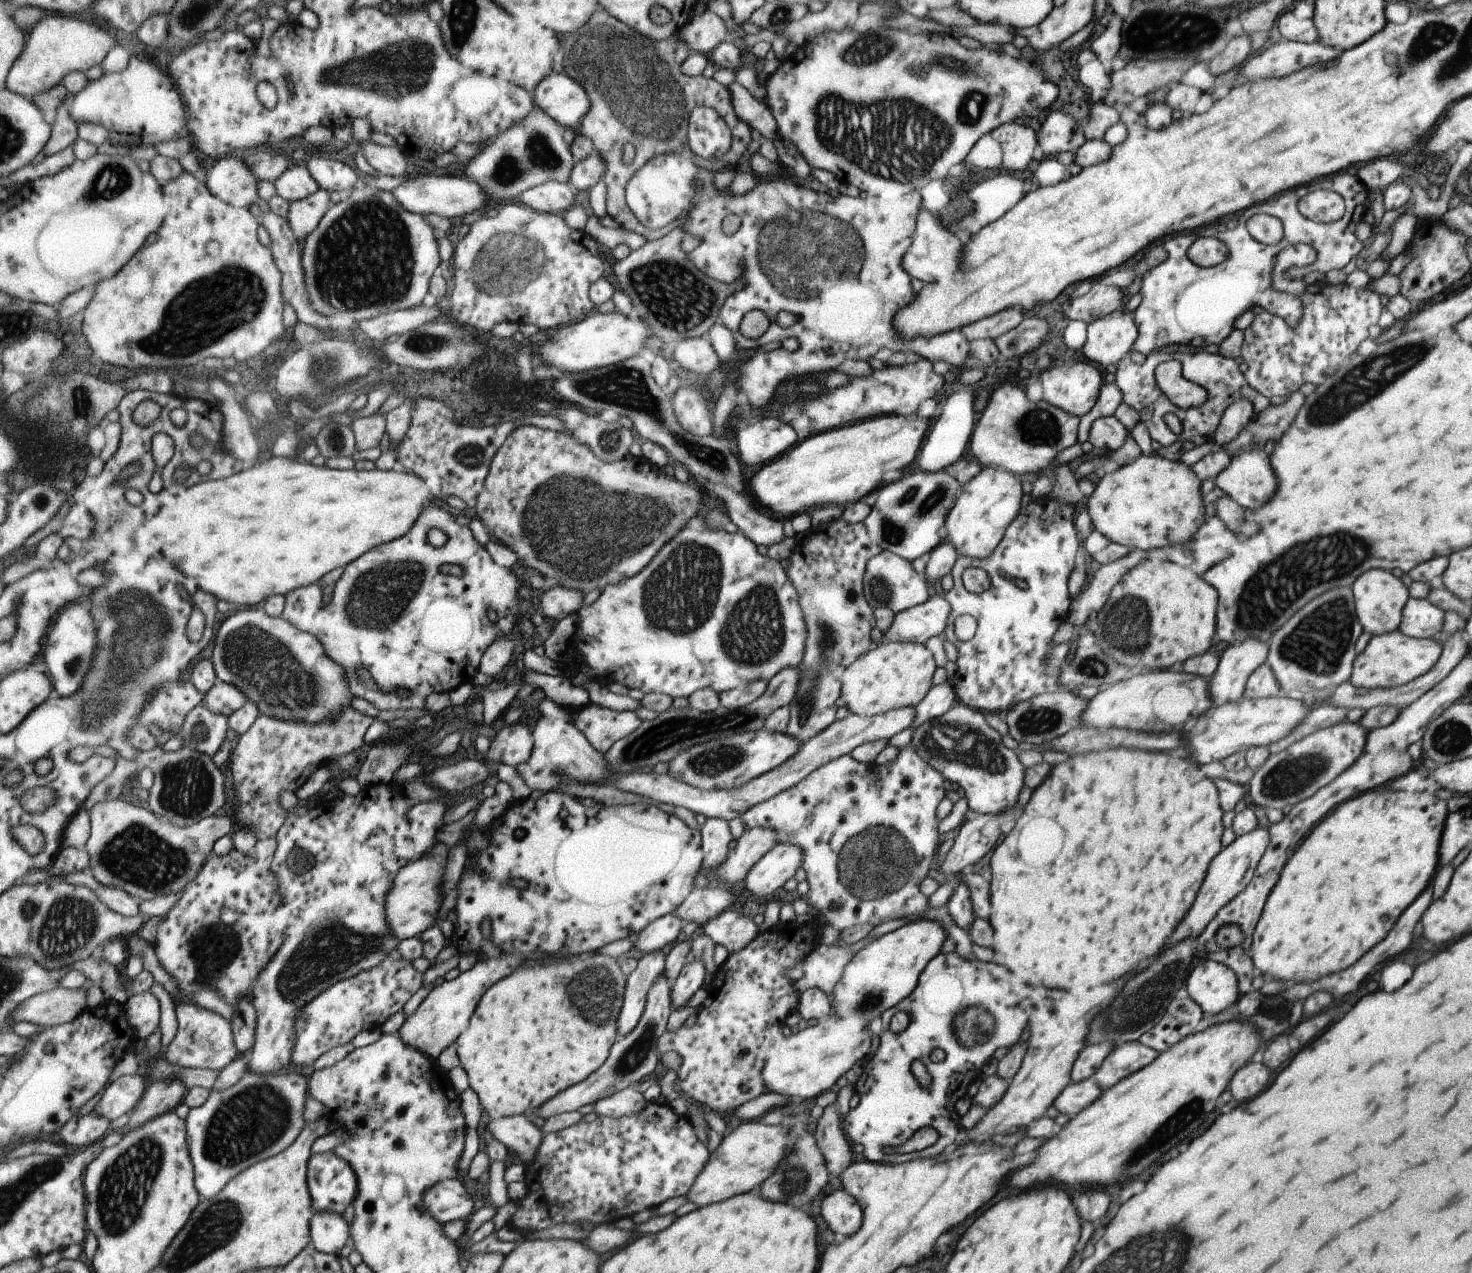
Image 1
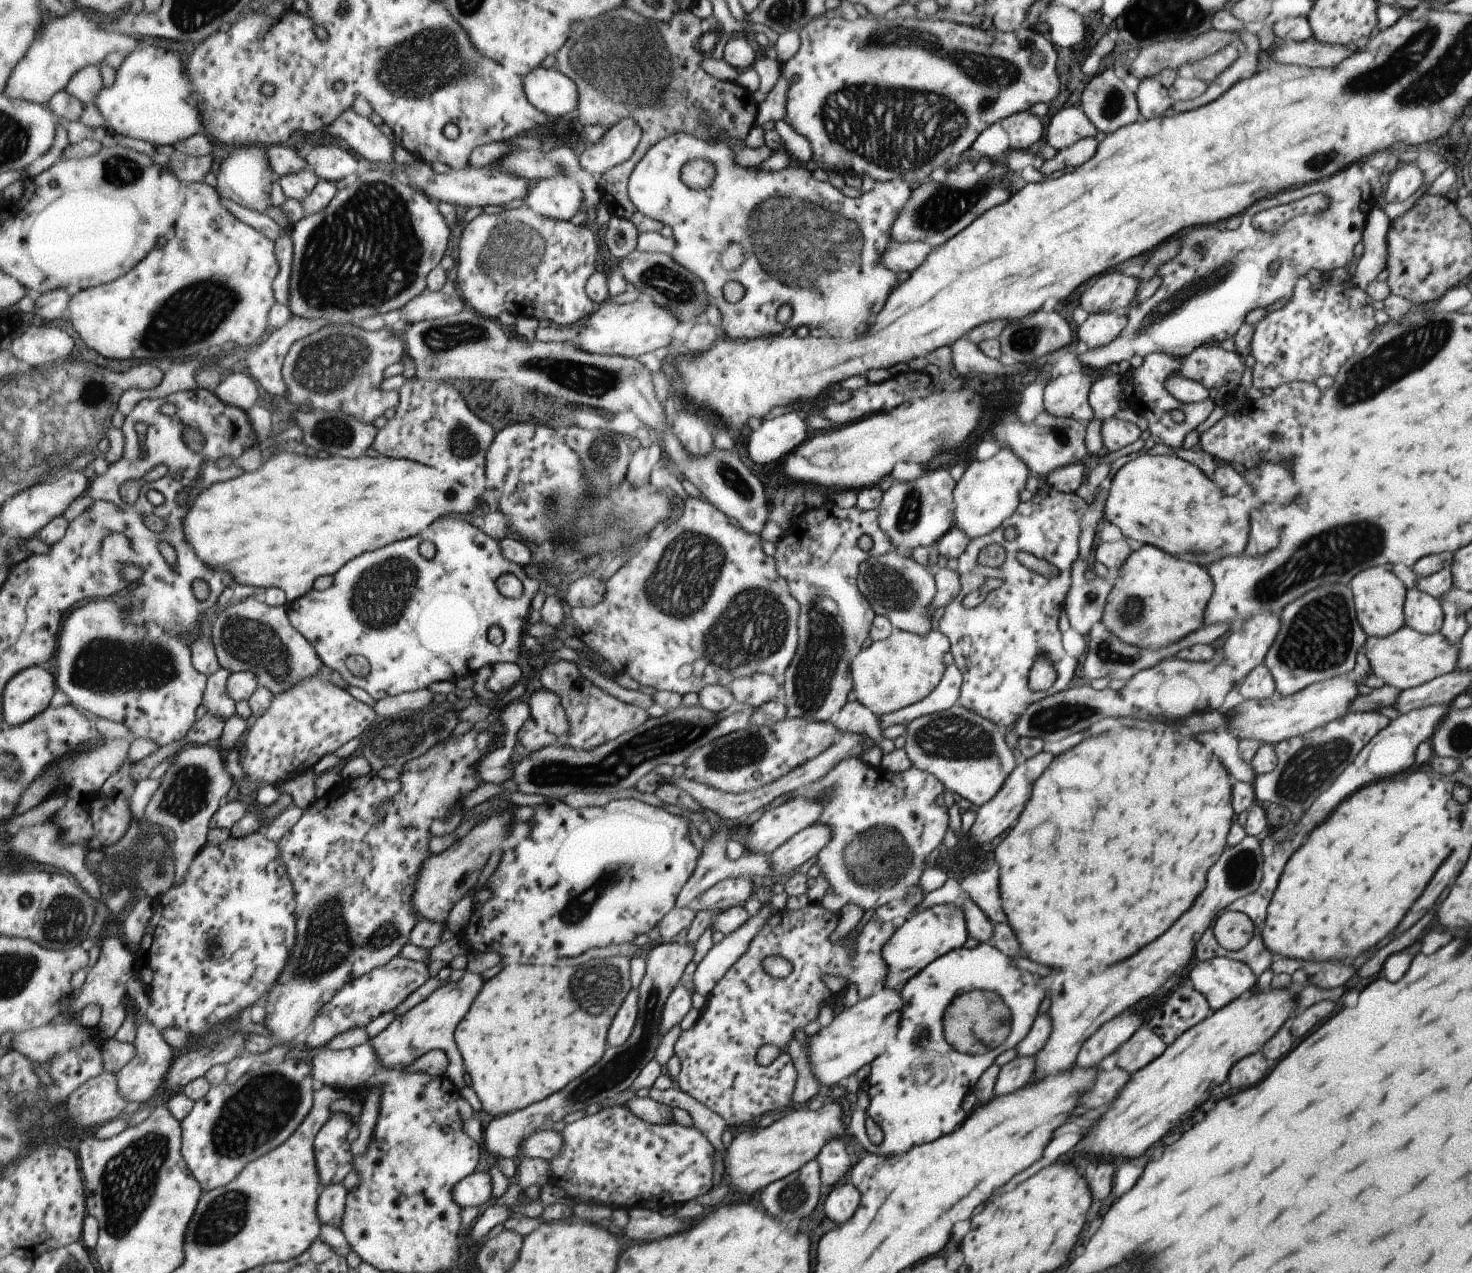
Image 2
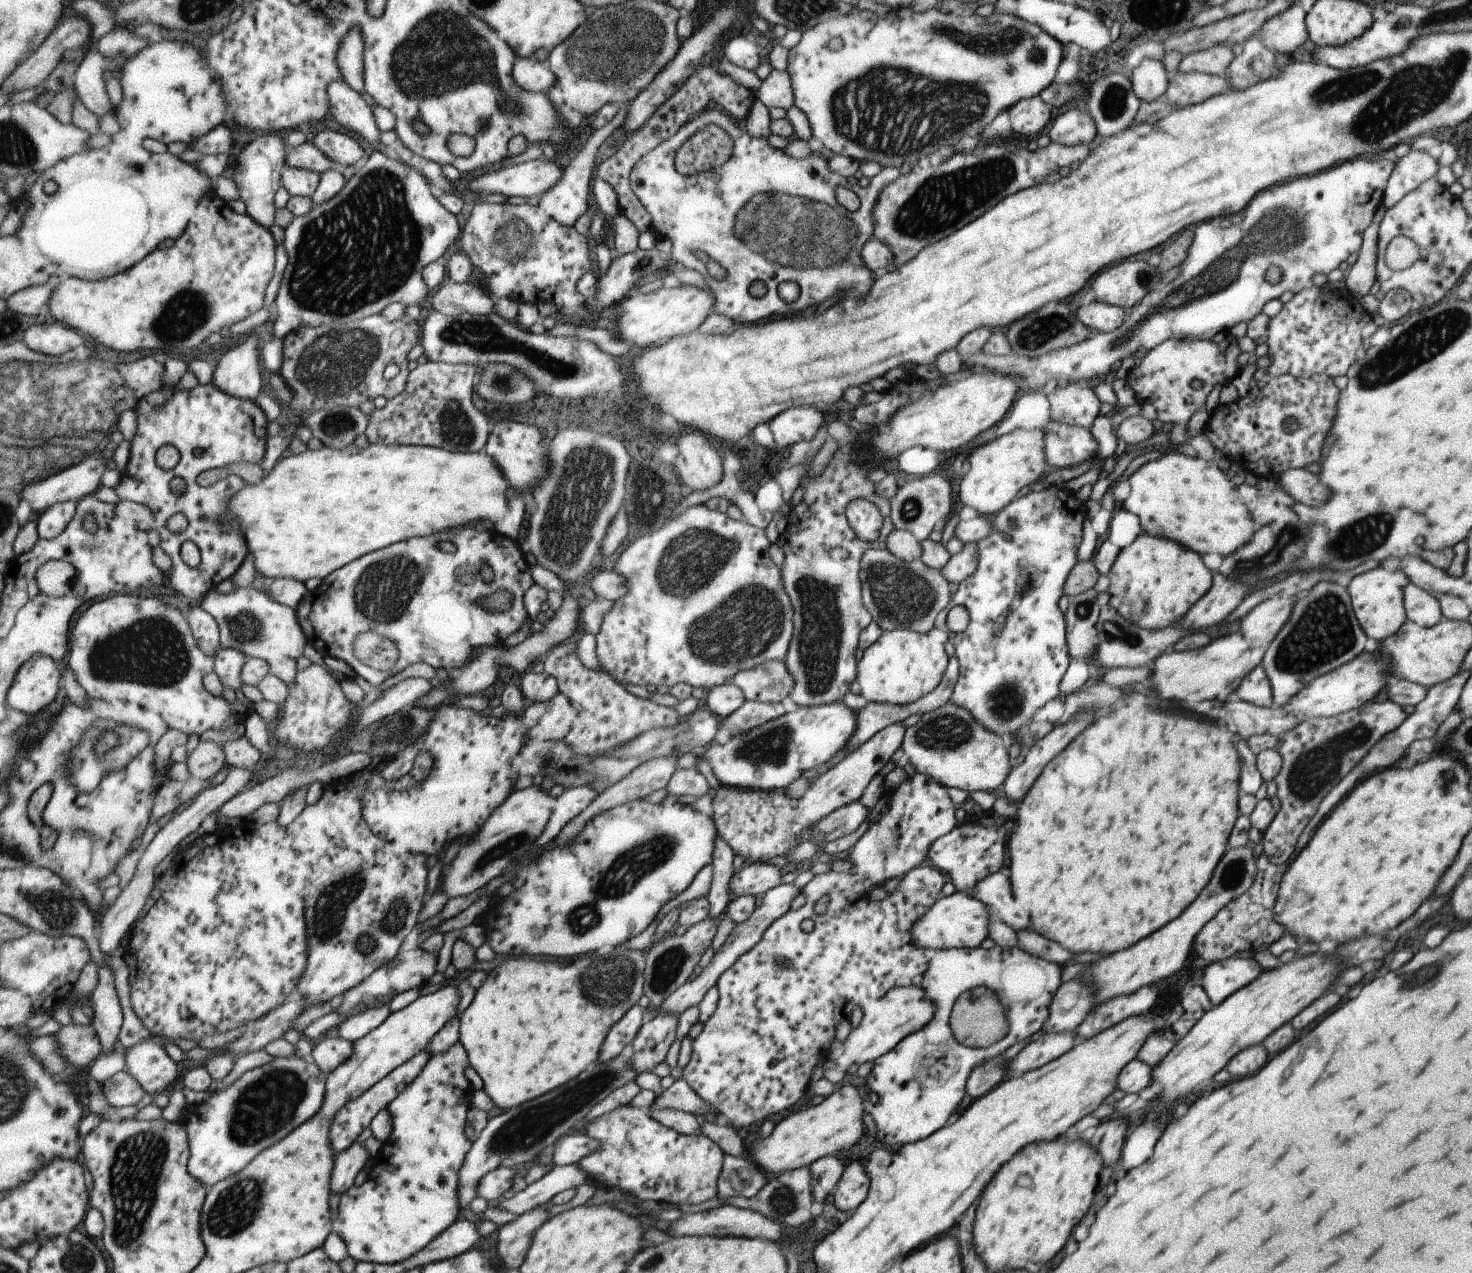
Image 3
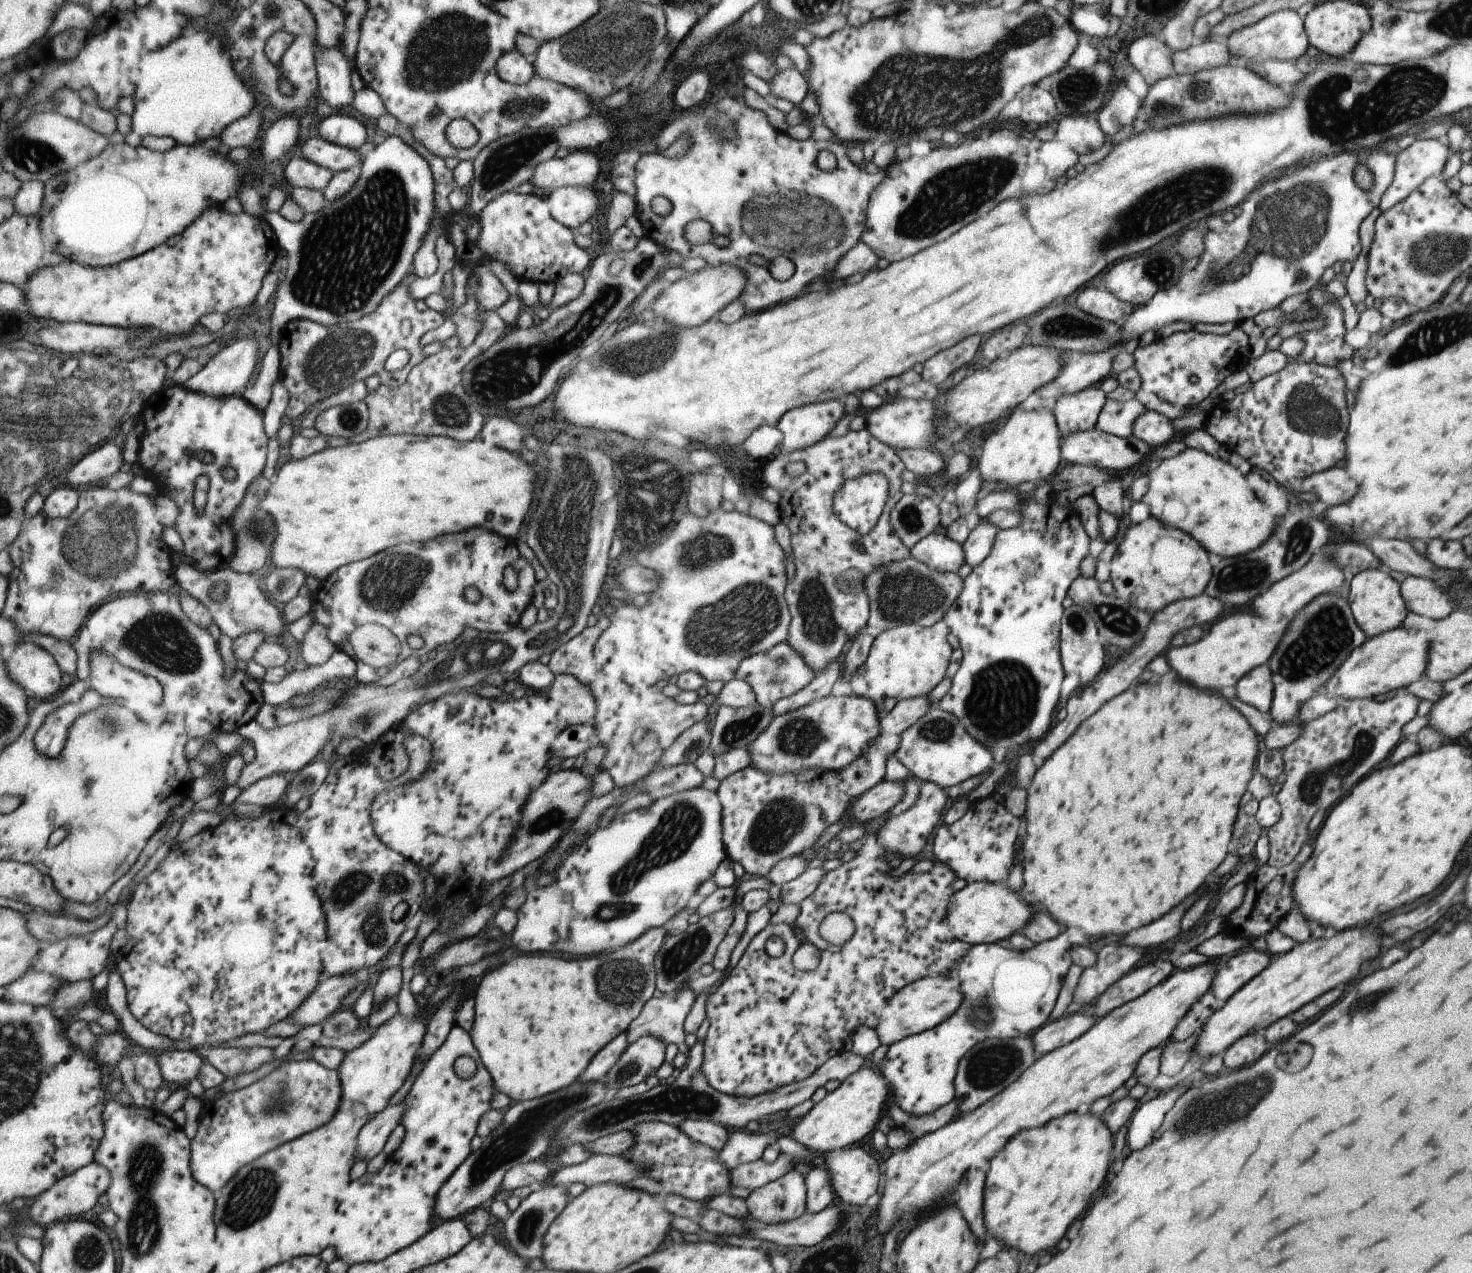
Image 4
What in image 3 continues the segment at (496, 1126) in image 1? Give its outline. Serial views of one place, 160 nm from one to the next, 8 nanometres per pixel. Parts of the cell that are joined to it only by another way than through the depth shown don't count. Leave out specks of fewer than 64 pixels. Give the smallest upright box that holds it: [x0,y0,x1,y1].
[553,1131,600,1165]

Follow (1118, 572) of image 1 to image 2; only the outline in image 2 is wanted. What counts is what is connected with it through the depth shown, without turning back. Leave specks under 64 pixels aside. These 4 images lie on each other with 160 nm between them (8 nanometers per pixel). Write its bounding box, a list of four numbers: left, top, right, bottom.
[1062,559,1112,638]

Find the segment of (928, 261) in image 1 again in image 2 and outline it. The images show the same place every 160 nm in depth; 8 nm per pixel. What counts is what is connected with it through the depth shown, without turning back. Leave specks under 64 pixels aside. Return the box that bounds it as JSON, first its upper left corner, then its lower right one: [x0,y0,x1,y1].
[881,241,931,273]

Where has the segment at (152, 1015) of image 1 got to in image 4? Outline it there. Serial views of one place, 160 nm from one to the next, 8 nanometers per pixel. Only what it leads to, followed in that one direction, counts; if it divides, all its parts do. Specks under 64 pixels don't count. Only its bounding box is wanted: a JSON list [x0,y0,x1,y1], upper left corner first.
[157,1050,209,1086]

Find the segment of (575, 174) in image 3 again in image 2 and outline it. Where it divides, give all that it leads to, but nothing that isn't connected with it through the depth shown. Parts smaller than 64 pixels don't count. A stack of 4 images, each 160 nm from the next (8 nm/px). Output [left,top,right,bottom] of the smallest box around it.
[526,175,584,221]

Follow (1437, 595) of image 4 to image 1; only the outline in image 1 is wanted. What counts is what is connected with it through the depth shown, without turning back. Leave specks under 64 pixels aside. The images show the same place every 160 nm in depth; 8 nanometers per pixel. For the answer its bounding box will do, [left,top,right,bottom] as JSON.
[1397,597,1444,639]

